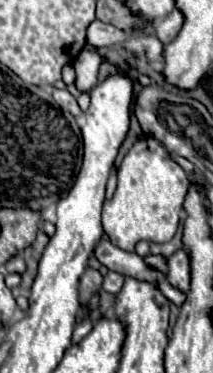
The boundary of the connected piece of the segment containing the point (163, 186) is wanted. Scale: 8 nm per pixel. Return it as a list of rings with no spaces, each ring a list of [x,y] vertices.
[[[151,136],[139,138],[117,170],[117,190],[102,208],[102,226],[109,240],[125,252],[135,252],[139,240],[169,242],[179,226],[183,200],[189,188],[185,170],[171,160],[167,148]]]

